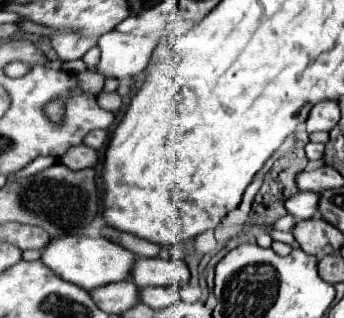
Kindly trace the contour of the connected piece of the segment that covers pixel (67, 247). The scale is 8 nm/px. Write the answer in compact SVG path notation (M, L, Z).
M65 235L59 239L51 239L51 243L43 249L43 263L51 267L53 273L57 273L61 279L75 283L83 287L85 291L125 281L131 277L135 255L131 251L125 251L121 245L103 239L103 237L81 237L81 235Z

